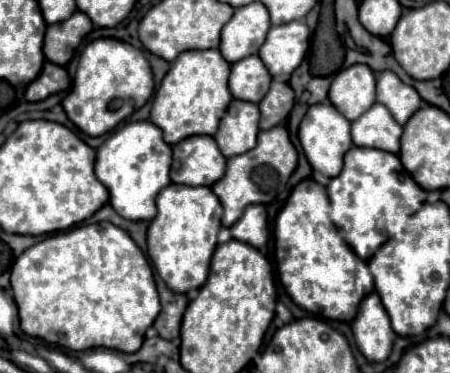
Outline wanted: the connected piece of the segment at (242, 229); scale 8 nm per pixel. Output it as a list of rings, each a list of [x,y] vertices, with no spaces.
[[[248,206],[242,218],[230,228],[232,238],[246,242],[254,248],[262,248],[268,240],[268,224],[266,224],[266,208],[264,206]]]

